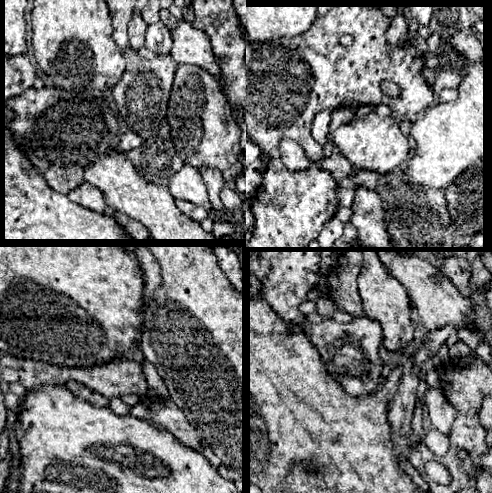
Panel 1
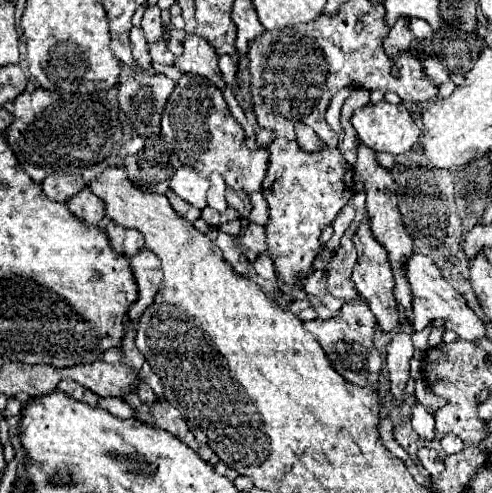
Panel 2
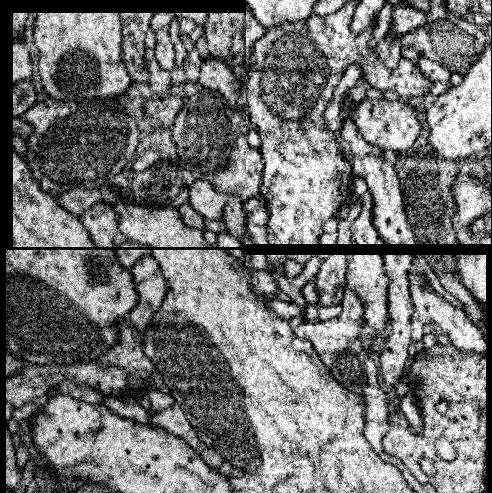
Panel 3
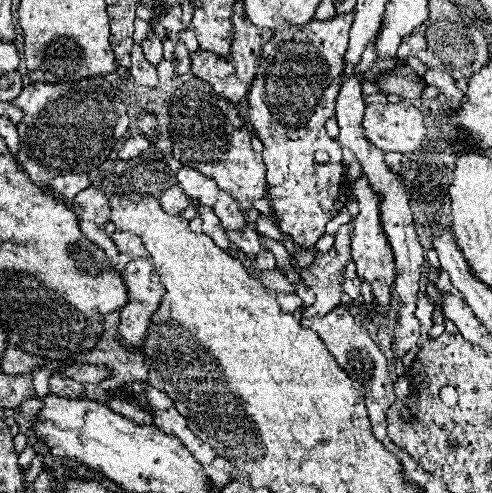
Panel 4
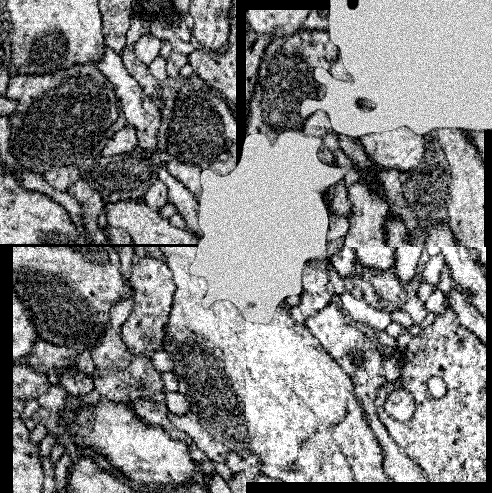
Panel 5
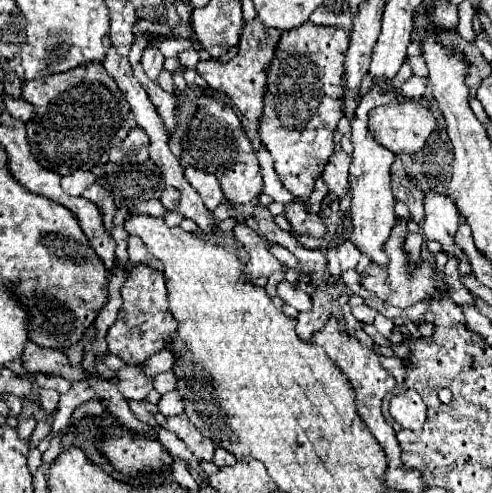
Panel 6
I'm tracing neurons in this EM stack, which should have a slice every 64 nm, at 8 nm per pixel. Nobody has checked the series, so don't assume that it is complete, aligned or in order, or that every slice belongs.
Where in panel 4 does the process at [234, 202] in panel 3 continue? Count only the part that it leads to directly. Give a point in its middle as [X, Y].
[228, 210]

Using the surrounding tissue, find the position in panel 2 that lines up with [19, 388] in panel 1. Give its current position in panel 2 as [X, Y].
[16, 394]

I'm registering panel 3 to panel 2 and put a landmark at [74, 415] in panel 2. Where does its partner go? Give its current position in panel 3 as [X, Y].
[80, 418]

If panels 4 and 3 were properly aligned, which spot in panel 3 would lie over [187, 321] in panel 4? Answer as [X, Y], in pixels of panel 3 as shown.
[193, 324]

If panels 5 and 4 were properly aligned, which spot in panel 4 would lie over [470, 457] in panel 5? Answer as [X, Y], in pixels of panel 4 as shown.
[483, 464]

